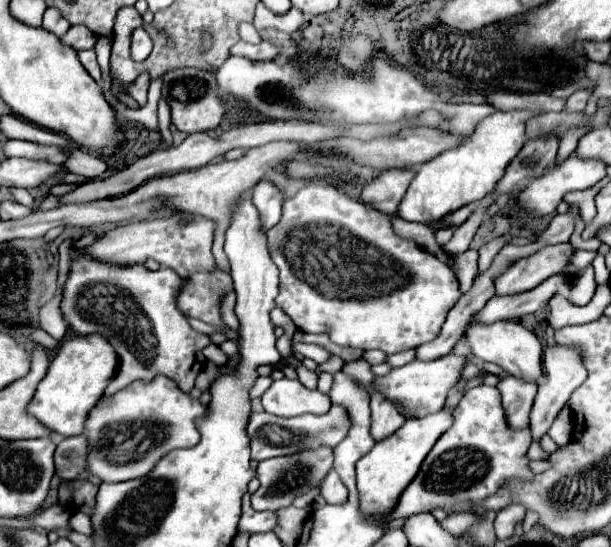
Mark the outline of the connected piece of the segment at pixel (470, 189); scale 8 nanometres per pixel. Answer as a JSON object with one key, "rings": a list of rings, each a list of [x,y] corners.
{"rings":[[[511,110],[495,112],[481,120],[475,130],[463,138],[457,146],[441,152],[439,156],[419,164],[417,176],[413,178],[397,214],[409,222],[421,222],[433,226],[447,214],[459,210],[469,202],[477,202],[487,196],[495,184],[503,178],[509,162],[519,154],[519,150],[529,140],[525,132],[527,120],[537,114],[531,110]]]}

